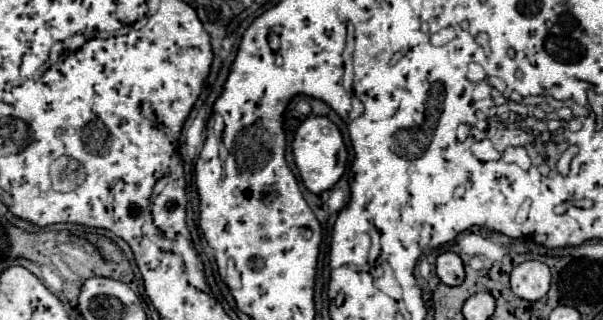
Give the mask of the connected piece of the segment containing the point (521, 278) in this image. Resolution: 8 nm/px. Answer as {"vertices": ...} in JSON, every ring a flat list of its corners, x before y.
{"vertices":[[538,260,522,262,512,270,510,284,516,296,524,300,540,300,550,288,550,268]]}

